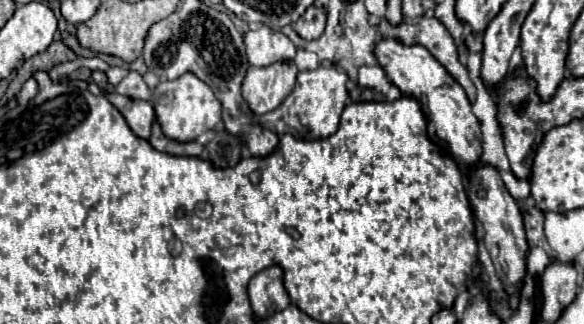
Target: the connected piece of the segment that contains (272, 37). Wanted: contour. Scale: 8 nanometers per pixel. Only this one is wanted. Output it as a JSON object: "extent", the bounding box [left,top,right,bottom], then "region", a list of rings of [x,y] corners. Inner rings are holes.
{"extent":[244,25,296,67],"region":[[[266,25],[248,31],[244,45],[248,61],[254,67],[268,67],[276,61],[292,61],[296,55],[296,45],[284,33],[274,31]]]}

